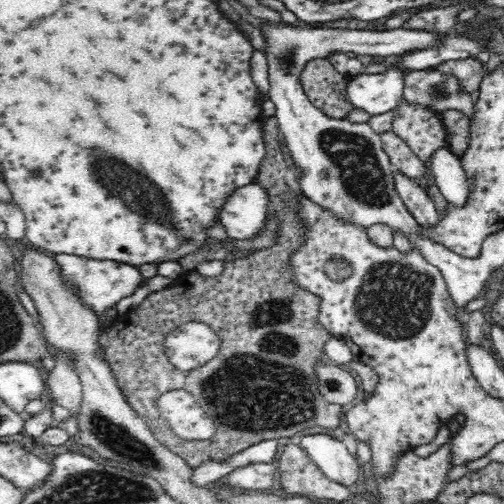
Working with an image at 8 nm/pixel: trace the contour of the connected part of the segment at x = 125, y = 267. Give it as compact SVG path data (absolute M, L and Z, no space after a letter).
M71 254L53 255L62 270L61 276L69 284L75 284L82 301L94 311L99 318L104 316L104 310L118 305L126 296L133 294L143 282L142 273L136 266L115 261L96 261L90 258L71 256Z

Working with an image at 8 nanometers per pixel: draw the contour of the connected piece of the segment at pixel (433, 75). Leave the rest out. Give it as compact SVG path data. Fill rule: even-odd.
M436 69L406 70L402 72L404 79L403 98L427 106L436 112L443 110L459 110L473 121L475 104L470 93L458 87L458 79L452 75L444 75Z

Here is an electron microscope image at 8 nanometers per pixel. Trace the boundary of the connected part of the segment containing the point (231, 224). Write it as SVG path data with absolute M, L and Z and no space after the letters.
M256 183L232 190L224 206L216 212L216 222L226 231L229 240L244 240L258 234L268 222L266 189Z

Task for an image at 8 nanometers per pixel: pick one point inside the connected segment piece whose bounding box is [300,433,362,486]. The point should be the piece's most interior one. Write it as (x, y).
(331, 455)

